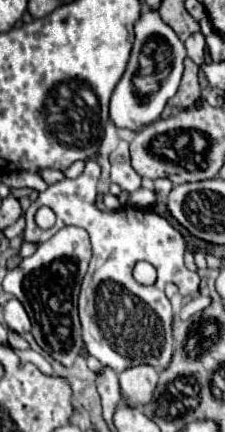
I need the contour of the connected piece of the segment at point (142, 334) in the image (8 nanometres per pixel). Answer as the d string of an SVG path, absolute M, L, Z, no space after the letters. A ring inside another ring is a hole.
M89 159L85 171L79 177L65 177L63 181L49 185L43 193L39 193L39 197L25 211L27 227L23 241L41 245L65 225L83 227L89 233L93 245L93 259L89 263L89 271L83 279L79 295L79 317L87 351L115 371L123 371L141 363L165 369L173 355L173 311L169 299L165 297L165 285L175 283L183 295L193 295L195 287L199 291L199 275L191 273L183 263L183 235L173 229L161 215L153 211L133 211L131 207L123 207L115 213L103 213L97 209L95 201L99 173L101 169L97 161ZM43 205L51 207L57 215L57 223L51 229L41 229L35 223L33 213ZM141 259L149 261L157 269L157 281L149 287L137 283L131 273L133 265Z

